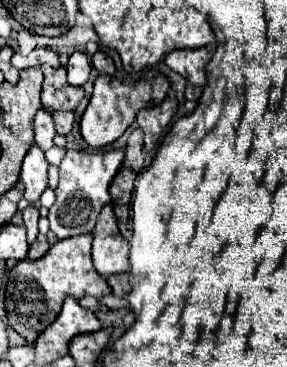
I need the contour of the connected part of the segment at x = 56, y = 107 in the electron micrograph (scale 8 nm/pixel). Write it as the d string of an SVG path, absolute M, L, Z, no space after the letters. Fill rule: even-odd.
M43 65L41 71L45 75L43 93L41 93L43 109L47 113L51 113L51 111L75 111L75 107L83 99L83 89L67 83L65 67L59 65L57 69L53 69L49 65Z

